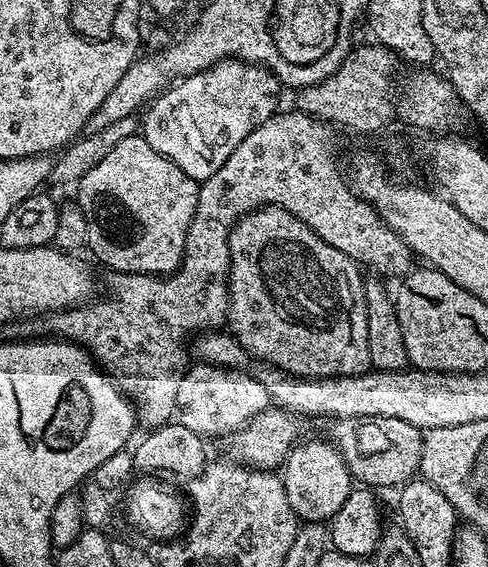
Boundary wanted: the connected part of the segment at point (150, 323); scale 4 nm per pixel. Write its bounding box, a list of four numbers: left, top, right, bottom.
[48,109,415,429]

